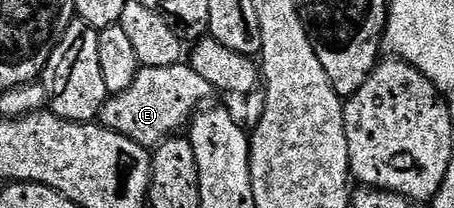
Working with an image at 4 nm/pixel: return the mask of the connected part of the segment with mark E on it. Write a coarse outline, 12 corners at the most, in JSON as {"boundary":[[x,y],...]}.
{"boundary":[[186,62],[140,67],[98,122],[151,149],[213,95]]}

